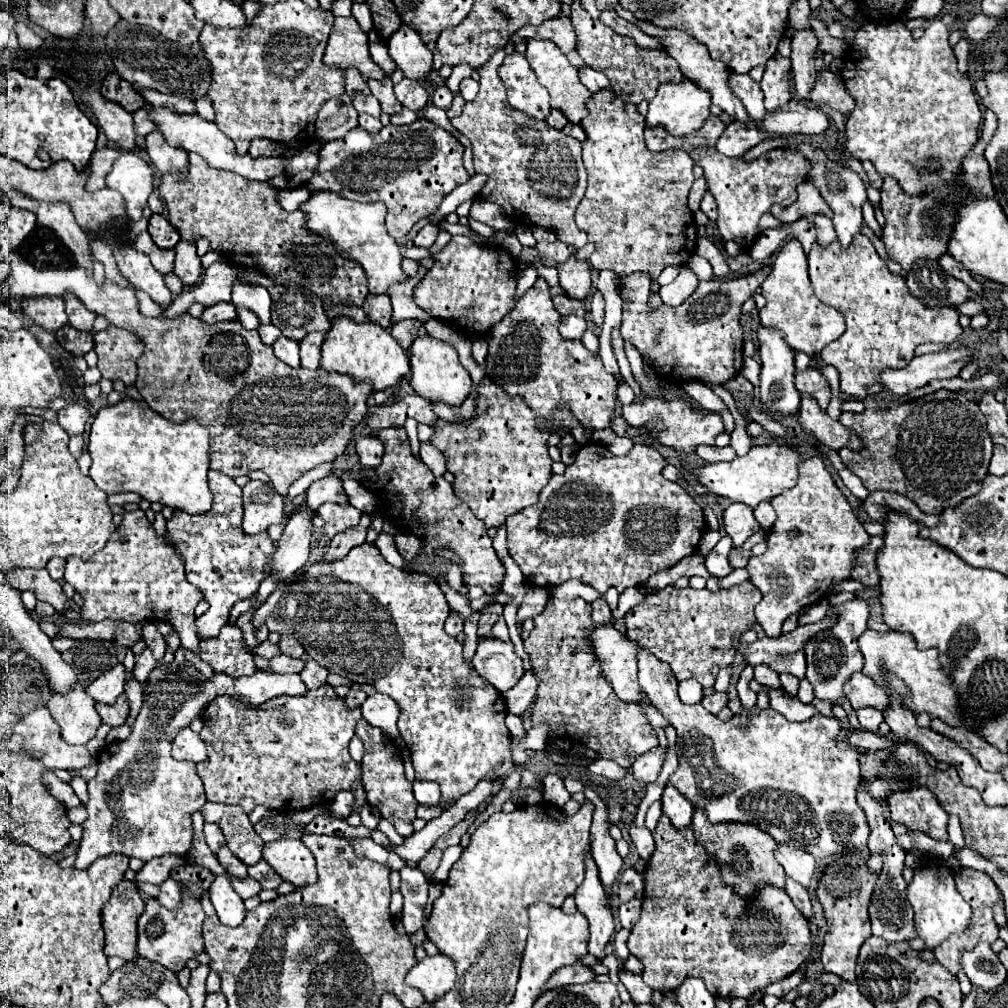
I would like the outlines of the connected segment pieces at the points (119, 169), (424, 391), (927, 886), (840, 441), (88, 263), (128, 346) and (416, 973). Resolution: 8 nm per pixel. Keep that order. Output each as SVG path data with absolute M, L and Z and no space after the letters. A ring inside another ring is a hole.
M123 152L113 164L107 176L107 186L121 192L127 204L127 214L137 222L141 218L143 206L153 192L153 168L139 156L139 152Z
M417 336L417 340L411 346L411 376L409 384L413 386L415 394L427 398L427 400L443 400L451 406L459 406L467 394L473 390L473 382L469 372L461 366L457 358L457 350L441 340L435 340L431 336Z
M931 860L917 866L915 876L907 886L907 900L915 910L915 930L927 942L929 950L939 946L949 934L961 934L969 926L971 906L957 892L953 876L955 874L949 870L949 866L943 860ZM939 868L943 868L943 874Z
M811 396L801 398L799 424L803 426L805 432L813 434L821 444L825 444L833 450L841 450L845 446L851 450L863 448L863 442L859 440L859 436L855 436L855 432L845 428L839 420L829 418L829 414L825 410L821 410L817 400Z
M19 192L9 194L9 202L17 208L29 210L37 216L37 222L41 226L51 228L61 240L63 244L71 250L75 262L87 270L87 274L93 274L93 254L91 254L91 246L89 246L89 238L87 234L79 228L79 224L73 218L73 212L67 204L63 202L55 202L55 204L47 204L47 202L39 202L33 198L27 198Z
M109 326L93 336L95 352L99 356L97 368L107 380L121 380L123 384L135 384L137 358L143 354L143 342L133 334L117 326Z
M437 954L425 956L421 962L417 962L405 976L405 982L419 988L427 1002L435 1002L453 988L455 978L457 974L453 960L449 956Z

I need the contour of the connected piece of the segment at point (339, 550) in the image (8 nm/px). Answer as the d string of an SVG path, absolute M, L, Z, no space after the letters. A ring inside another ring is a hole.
M363 514L359 520L359 528L353 528L351 532L341 532L331 540L329 548L323 552L323 560L333 562L333 560L341 560L343 556L347 556L351 548L365 542L369 526L371 526L371 514Z

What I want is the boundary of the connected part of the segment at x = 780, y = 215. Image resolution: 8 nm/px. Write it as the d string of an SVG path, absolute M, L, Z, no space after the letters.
M807 180L807 182L799 184L799 198L797 198L795 204L791 204L787 208L773 206L771 214L783 224L791 224L791 222L795 222L803 216L809 216L809 214L825 214L825 216L831 218L831 208L823 200L821 192Z

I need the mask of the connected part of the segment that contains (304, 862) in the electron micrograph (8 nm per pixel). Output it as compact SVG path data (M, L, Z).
M281 838L267 842L263 848L263 860L267 860L285 882L295 886L307 886L317 880L315 858L301 840Z

